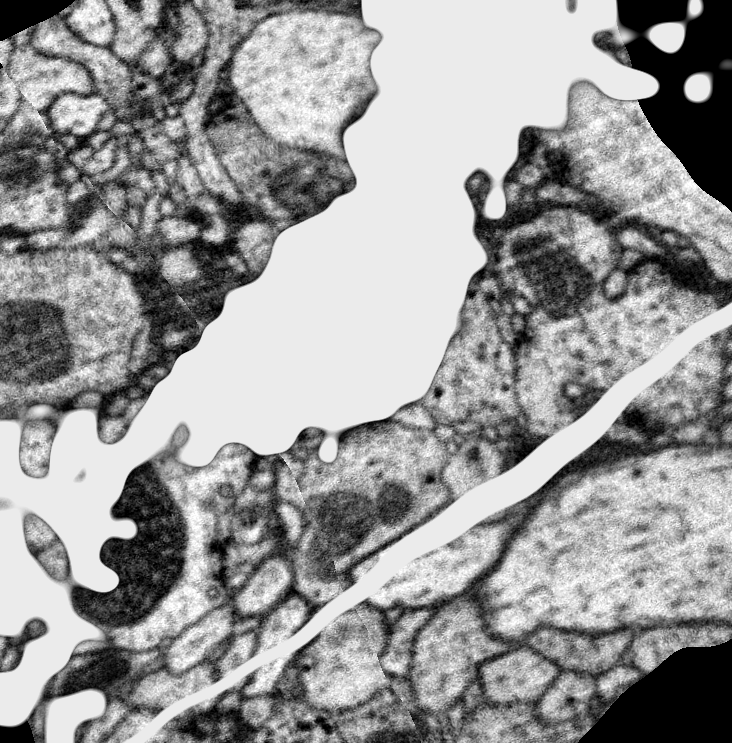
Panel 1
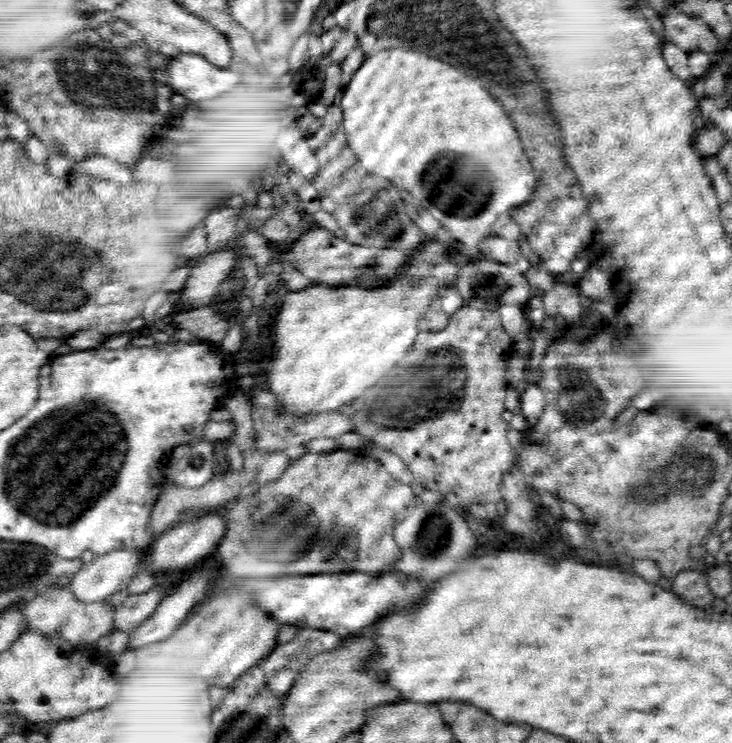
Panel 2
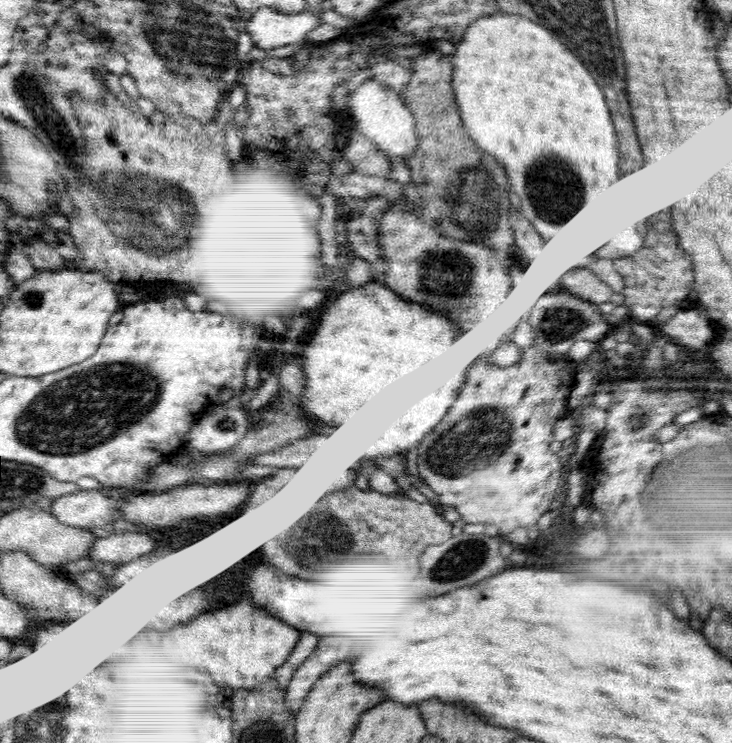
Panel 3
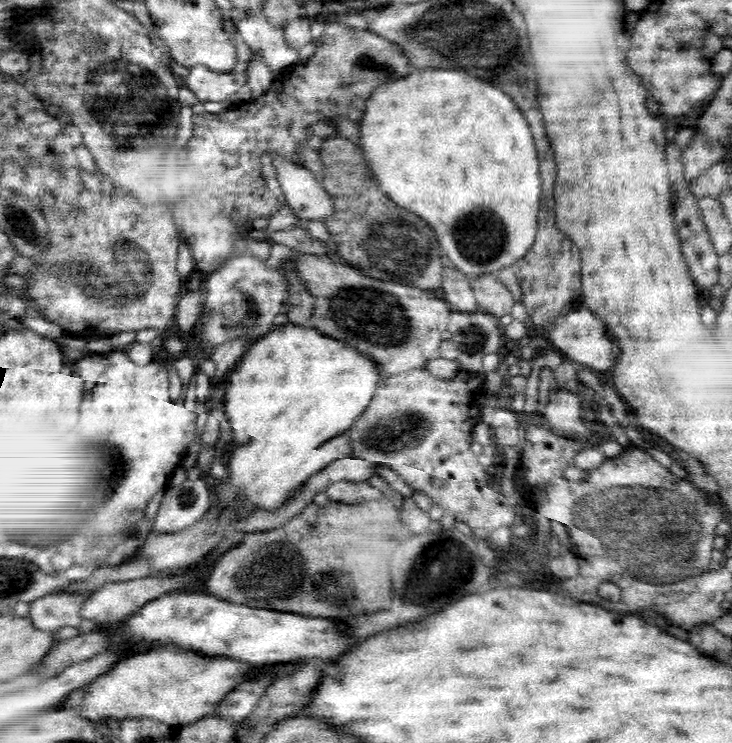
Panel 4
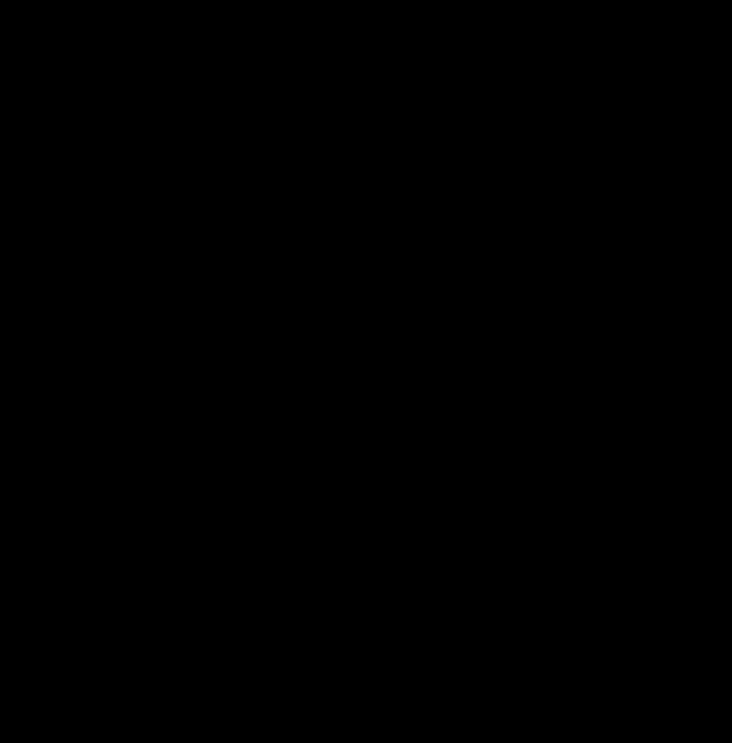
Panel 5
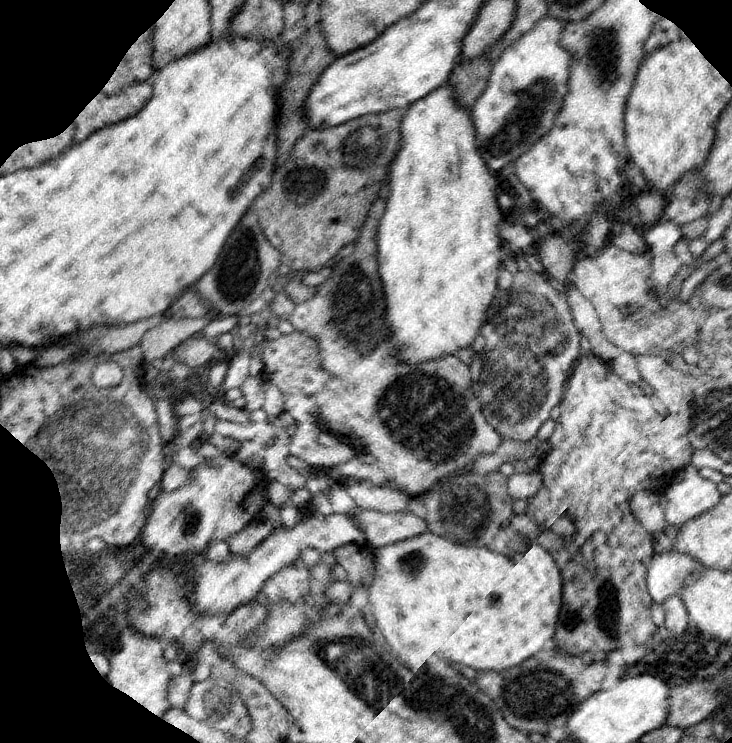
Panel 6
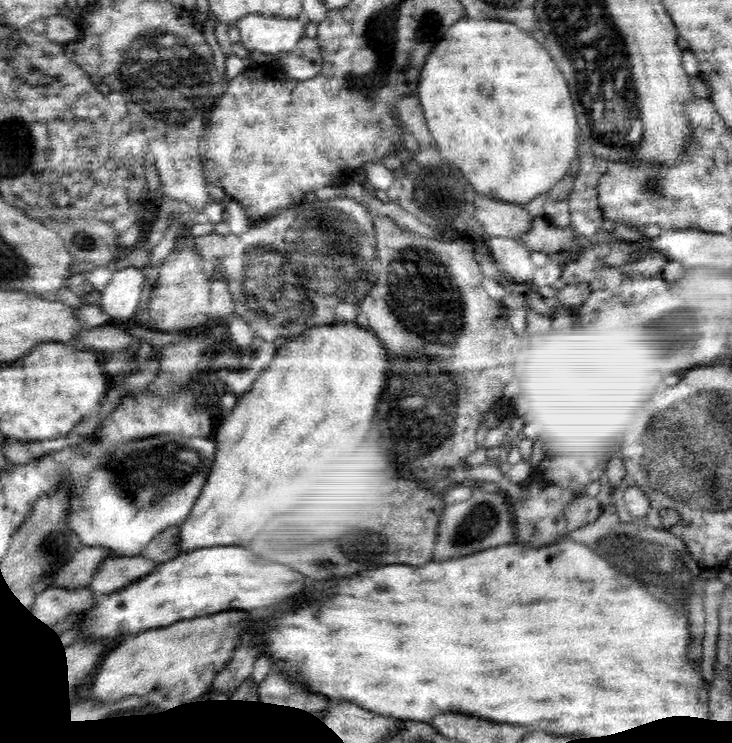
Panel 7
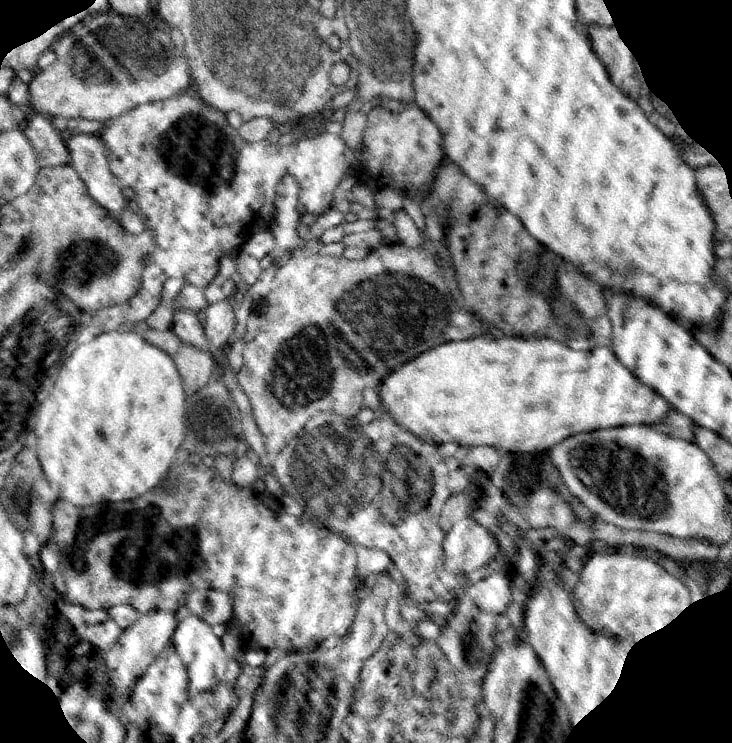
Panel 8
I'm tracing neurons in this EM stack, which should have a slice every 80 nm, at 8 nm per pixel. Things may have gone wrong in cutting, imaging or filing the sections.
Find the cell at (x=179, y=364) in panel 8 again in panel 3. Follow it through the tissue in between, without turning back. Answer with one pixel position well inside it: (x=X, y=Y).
(x=584, y=284)

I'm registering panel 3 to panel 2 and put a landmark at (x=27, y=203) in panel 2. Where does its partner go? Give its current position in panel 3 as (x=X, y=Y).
(x=114, y=127)

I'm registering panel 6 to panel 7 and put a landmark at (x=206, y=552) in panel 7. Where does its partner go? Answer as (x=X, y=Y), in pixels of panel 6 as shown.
(x=431, y=80)

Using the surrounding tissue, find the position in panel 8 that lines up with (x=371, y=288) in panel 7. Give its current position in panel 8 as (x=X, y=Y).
(x=330, y=418)

